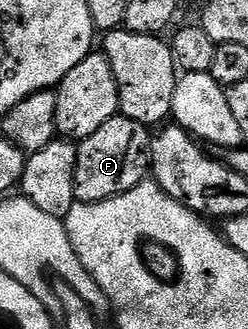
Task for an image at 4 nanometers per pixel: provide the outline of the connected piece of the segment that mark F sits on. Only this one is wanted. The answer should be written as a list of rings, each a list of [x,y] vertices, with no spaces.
[[[119,113],[106,121],[102,129],[79,140],[76,149],[78,165],[74,169],[74,197],[77,203],[106,201],[145,182],[150,175],[151,149],[152,135],[149,128],[143,127],[138,121],[125,119]]]

